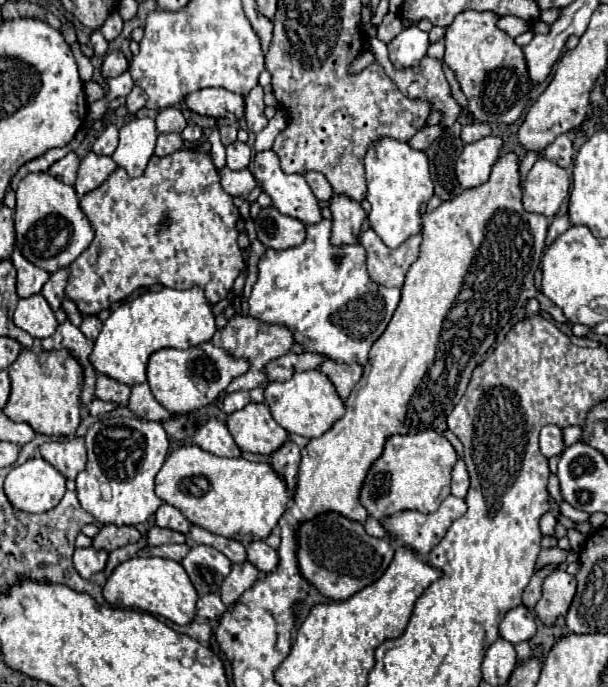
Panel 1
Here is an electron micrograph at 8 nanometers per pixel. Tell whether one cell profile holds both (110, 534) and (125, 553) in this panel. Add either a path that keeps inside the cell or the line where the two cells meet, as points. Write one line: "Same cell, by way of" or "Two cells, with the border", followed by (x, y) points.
Two cells, with the border (109, 553), (113, 552), (114, 550), (117, 550), (118, 548), (122, 548), (122, 546), (138, 543), (138, 540), (141, 540), (141, 535), (143, 533)

